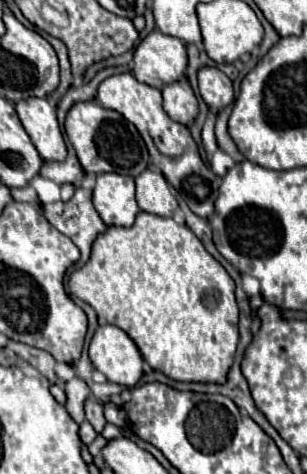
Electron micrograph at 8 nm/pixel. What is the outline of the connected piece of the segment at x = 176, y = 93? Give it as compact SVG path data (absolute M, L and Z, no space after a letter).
M178 80L162 88L162 96L164 96L164 110L174 122L184 126L194 122L194 118L198 116L198 100L188 80Z

